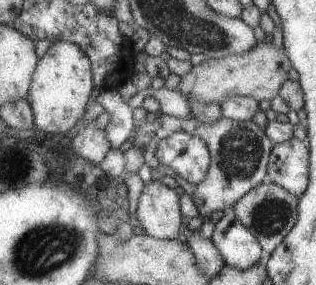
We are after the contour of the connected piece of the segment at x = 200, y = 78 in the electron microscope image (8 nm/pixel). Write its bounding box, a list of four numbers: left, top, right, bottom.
[178,41,292,106]

